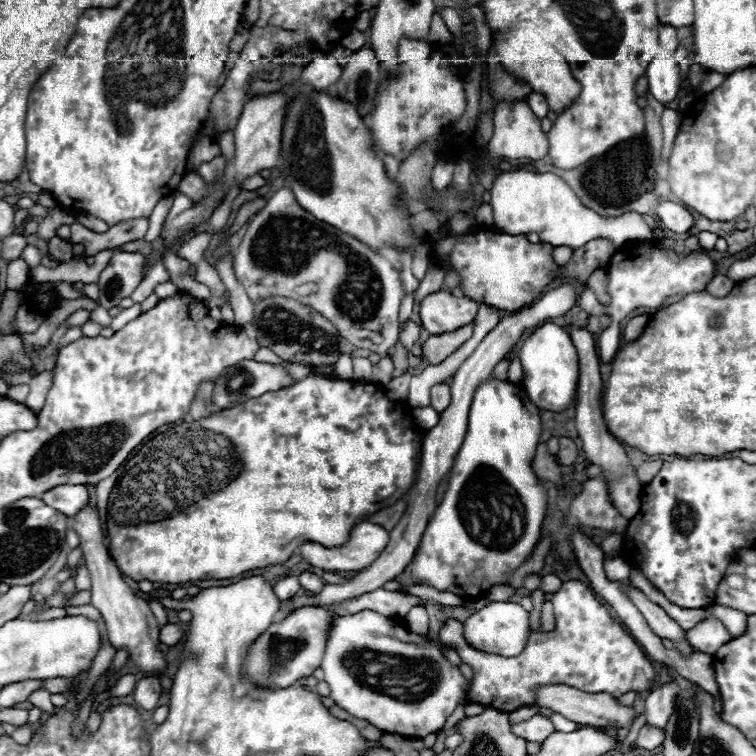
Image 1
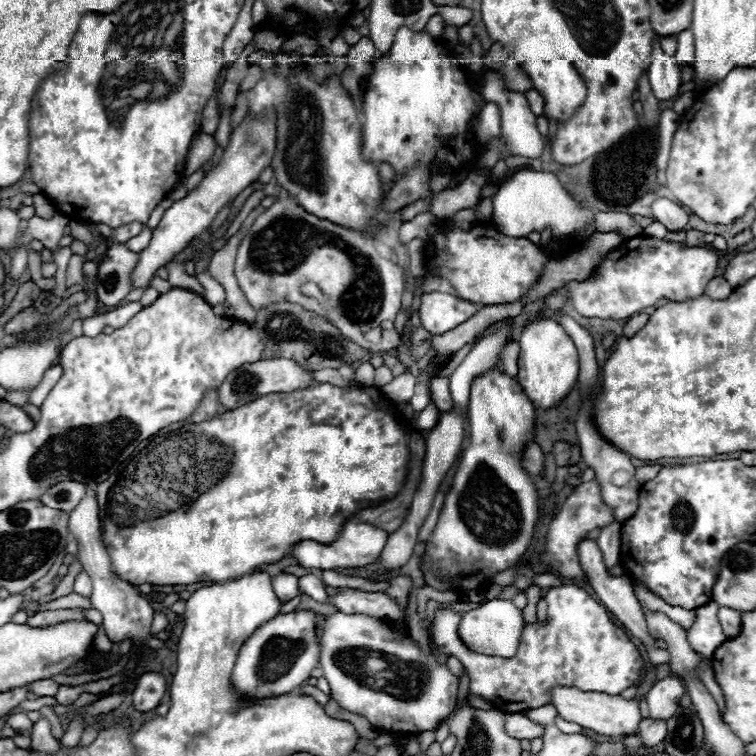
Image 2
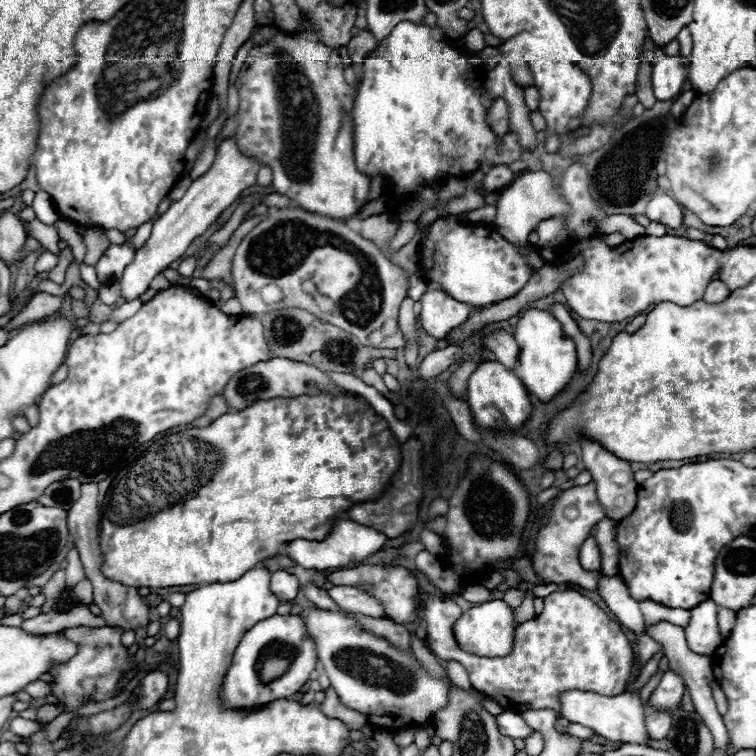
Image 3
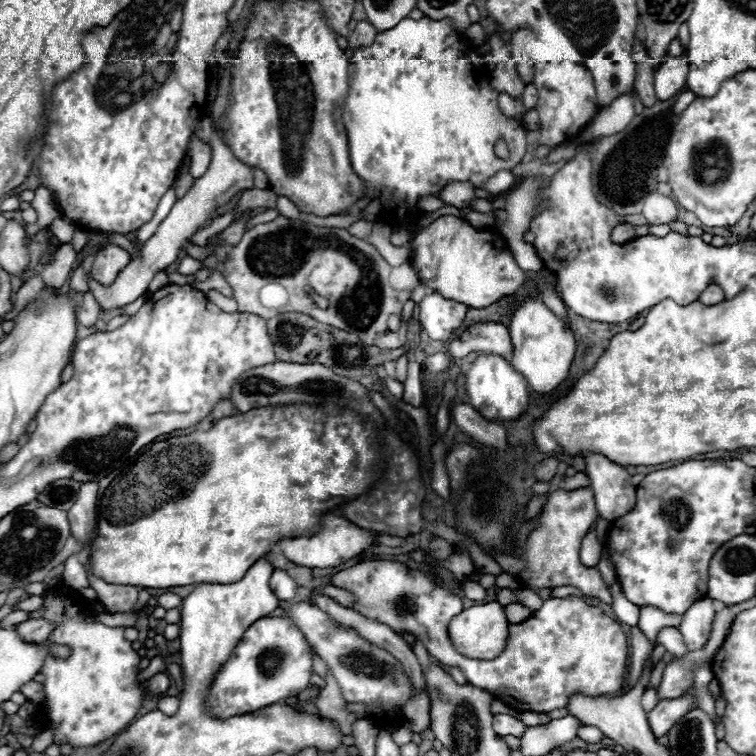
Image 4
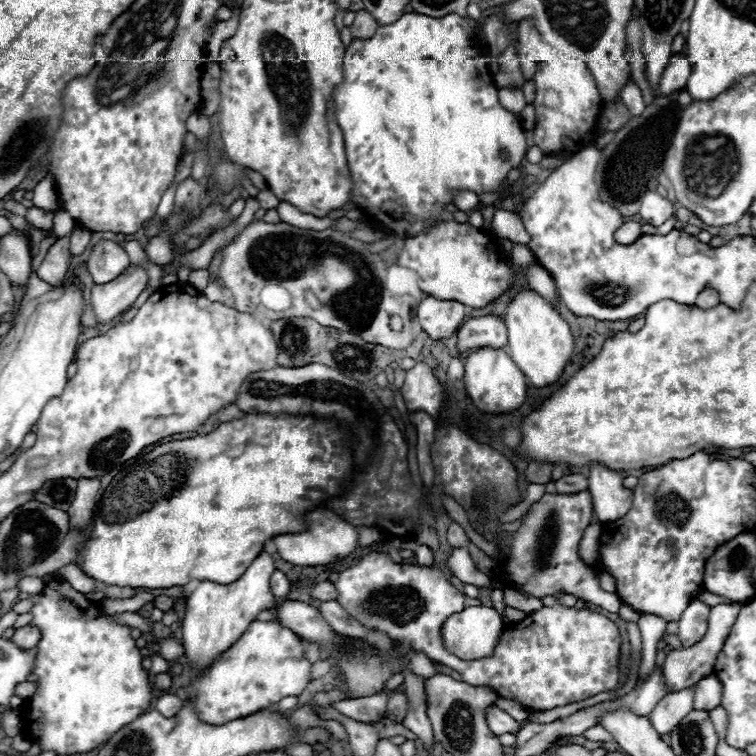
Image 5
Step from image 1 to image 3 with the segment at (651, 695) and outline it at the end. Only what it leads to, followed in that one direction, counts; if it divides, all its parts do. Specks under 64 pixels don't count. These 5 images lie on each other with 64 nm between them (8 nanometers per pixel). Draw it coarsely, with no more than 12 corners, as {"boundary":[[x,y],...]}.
{"boundary":[[674,670],[664,672],[650,696],[652,708],[678,706],[686,684]]}

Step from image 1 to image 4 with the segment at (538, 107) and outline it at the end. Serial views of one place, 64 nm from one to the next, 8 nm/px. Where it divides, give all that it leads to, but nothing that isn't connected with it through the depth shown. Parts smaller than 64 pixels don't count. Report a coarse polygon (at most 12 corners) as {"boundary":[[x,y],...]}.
{"boundary":[[534,84],[524,88],[526,110],[536,106],[538,92]]}

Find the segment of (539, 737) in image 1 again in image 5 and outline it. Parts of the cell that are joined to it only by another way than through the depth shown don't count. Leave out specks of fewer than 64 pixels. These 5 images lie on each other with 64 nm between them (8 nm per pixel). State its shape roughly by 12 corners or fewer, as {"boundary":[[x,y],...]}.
{"boundary":[[494,706],[486,708],[486,724],[496,736],[516,734],[520,722]]}

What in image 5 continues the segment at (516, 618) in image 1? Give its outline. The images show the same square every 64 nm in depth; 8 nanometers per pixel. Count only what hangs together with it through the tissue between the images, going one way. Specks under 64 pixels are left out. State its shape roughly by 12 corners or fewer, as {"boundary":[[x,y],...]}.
{"boundary":[[492,606],[448,616],[442,642],[462,660],[490,656],[504,632]]}

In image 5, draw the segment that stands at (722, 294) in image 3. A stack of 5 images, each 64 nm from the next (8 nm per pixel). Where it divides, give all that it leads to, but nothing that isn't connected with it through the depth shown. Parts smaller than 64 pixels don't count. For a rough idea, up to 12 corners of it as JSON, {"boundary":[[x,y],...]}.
{"boundary":[[712,288],[700,292],[694,304],[710,310],[720,304],[718,294]]}

